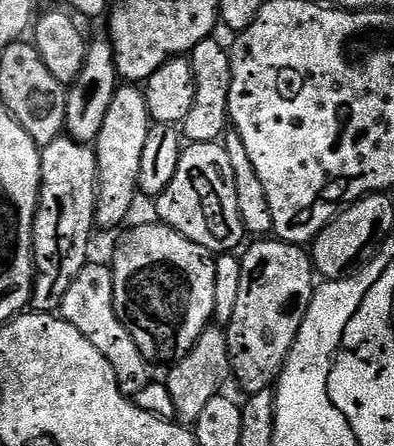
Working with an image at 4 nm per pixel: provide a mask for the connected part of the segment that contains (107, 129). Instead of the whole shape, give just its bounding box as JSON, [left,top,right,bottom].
[94,84,149,229]

